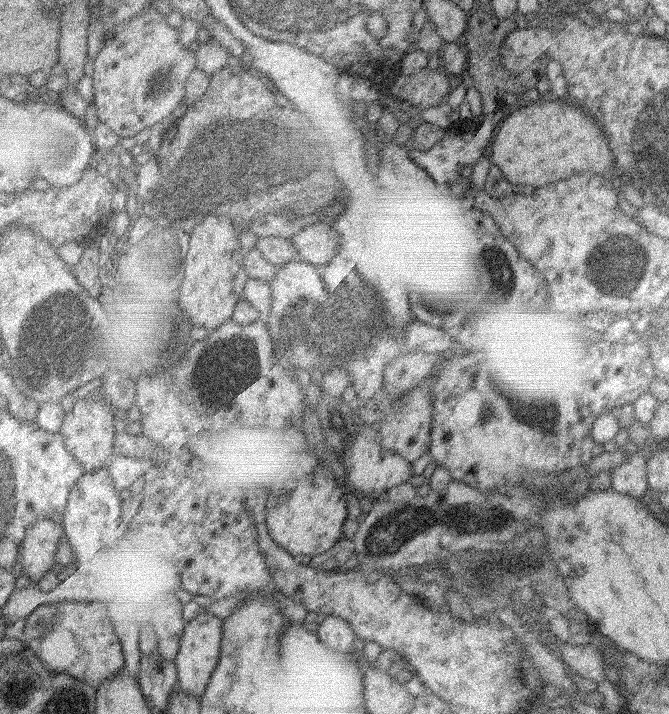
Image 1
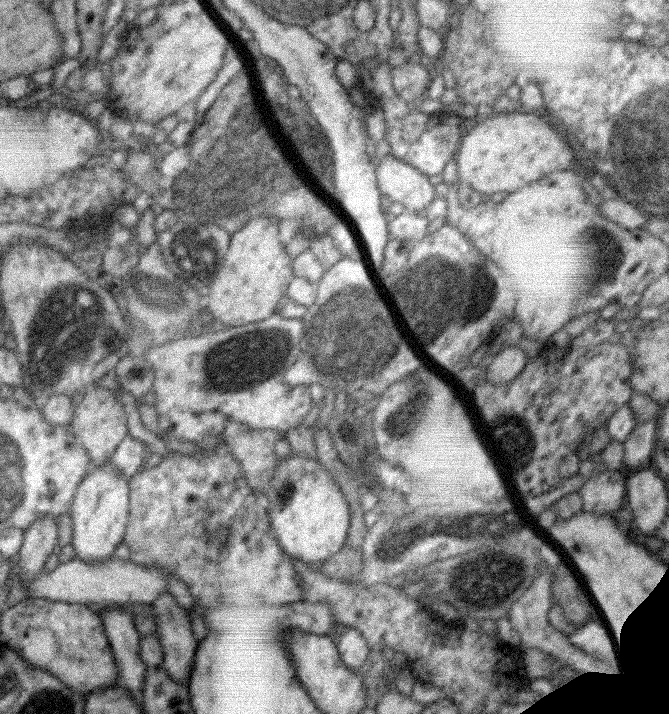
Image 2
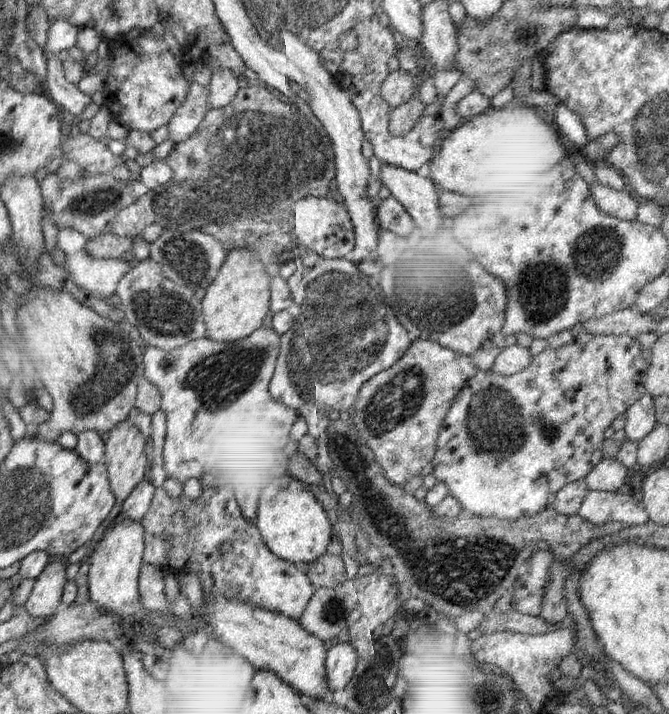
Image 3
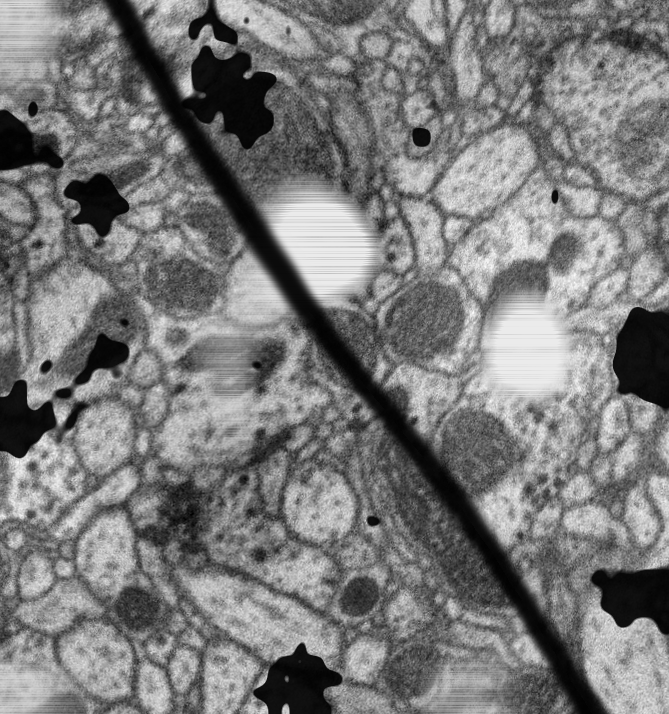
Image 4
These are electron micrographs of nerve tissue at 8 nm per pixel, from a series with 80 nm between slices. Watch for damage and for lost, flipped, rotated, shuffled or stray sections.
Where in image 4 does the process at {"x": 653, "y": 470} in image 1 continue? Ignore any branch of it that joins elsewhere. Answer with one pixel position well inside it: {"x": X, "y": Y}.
{"x": 639, "y": 514}

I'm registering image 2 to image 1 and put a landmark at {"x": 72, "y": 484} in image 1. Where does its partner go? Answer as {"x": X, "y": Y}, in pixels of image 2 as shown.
{"x": 81, "y": 468}

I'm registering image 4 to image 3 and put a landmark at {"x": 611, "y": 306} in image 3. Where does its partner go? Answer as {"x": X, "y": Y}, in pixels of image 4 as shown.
{"x": 576, "y": 303}

